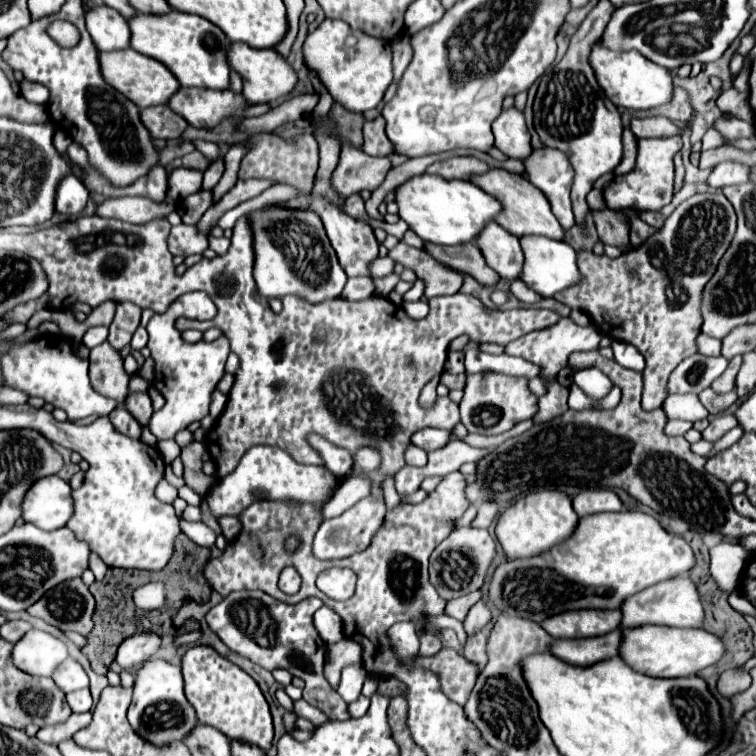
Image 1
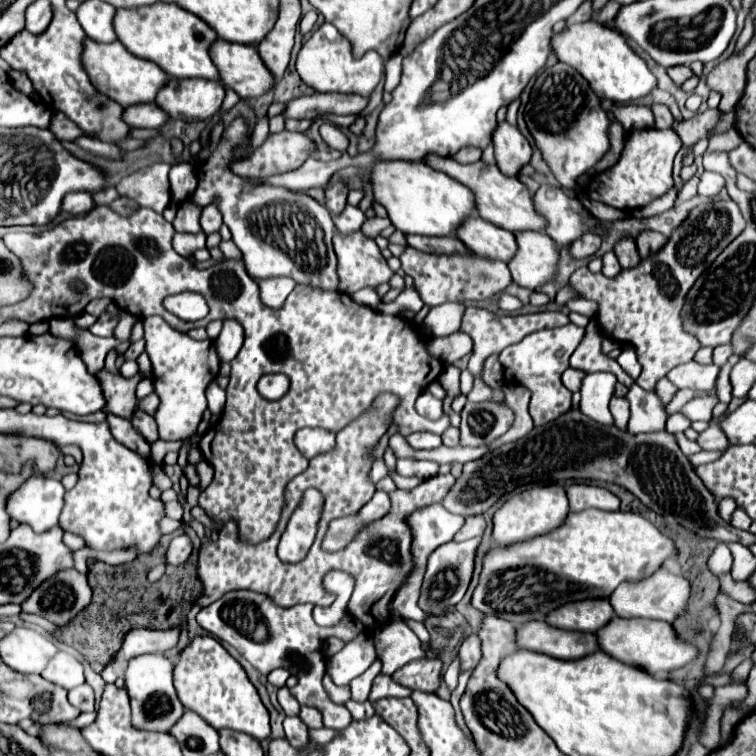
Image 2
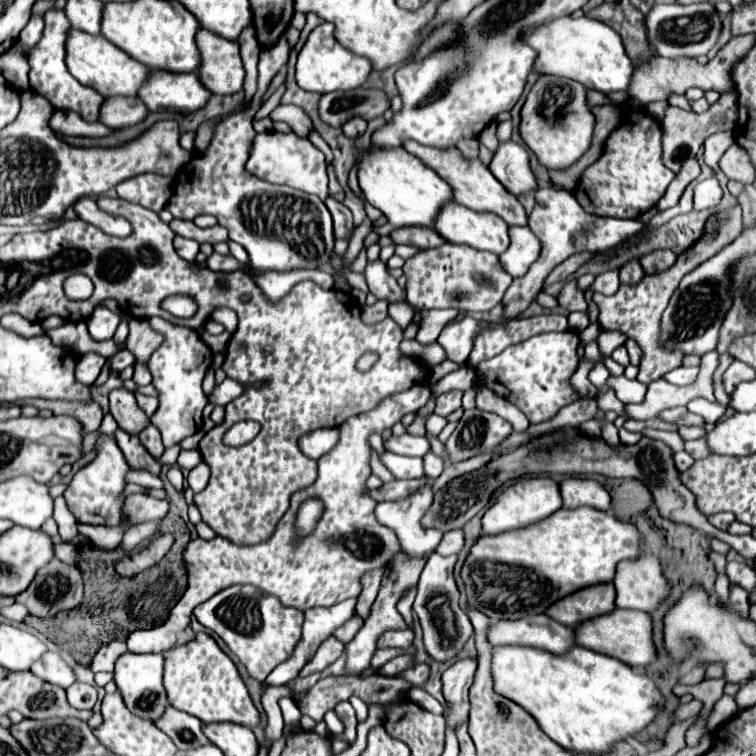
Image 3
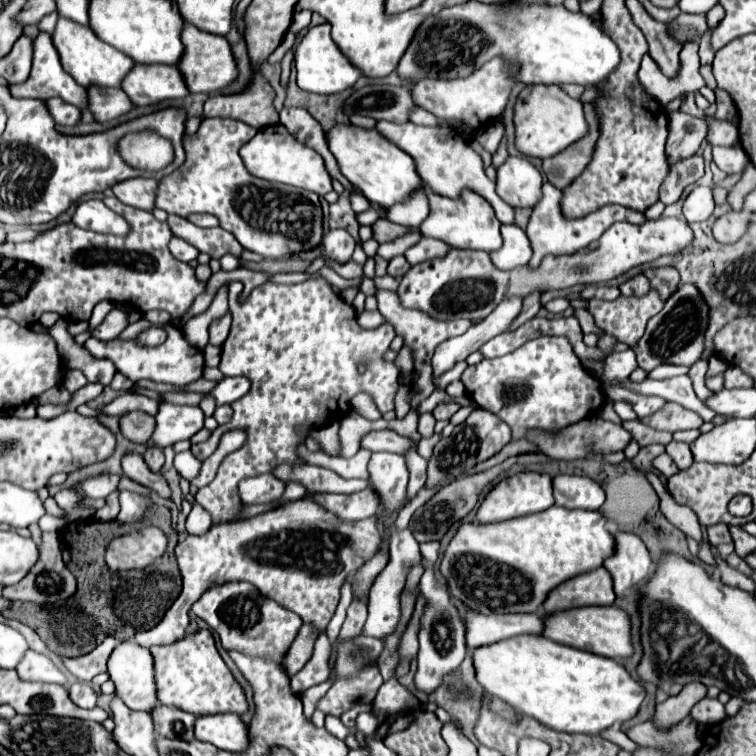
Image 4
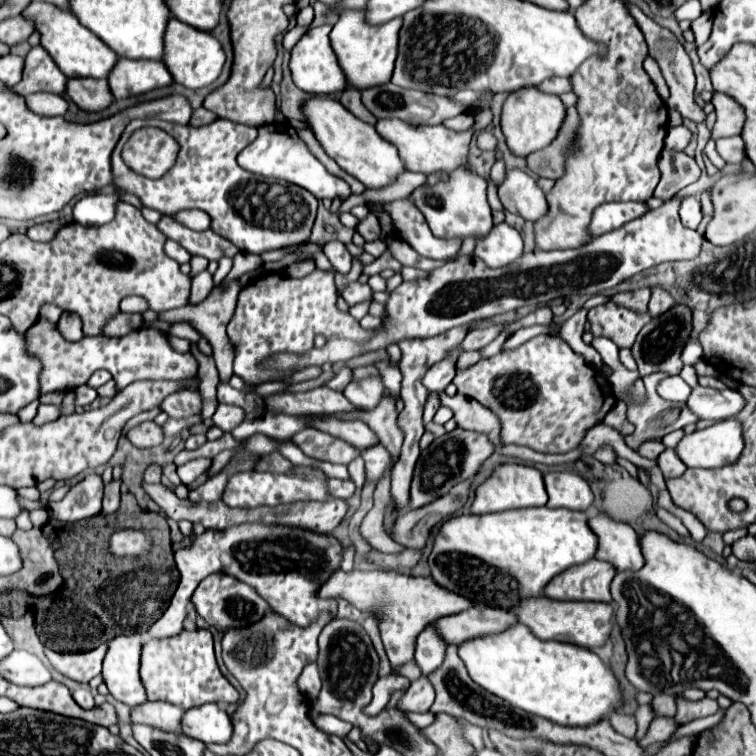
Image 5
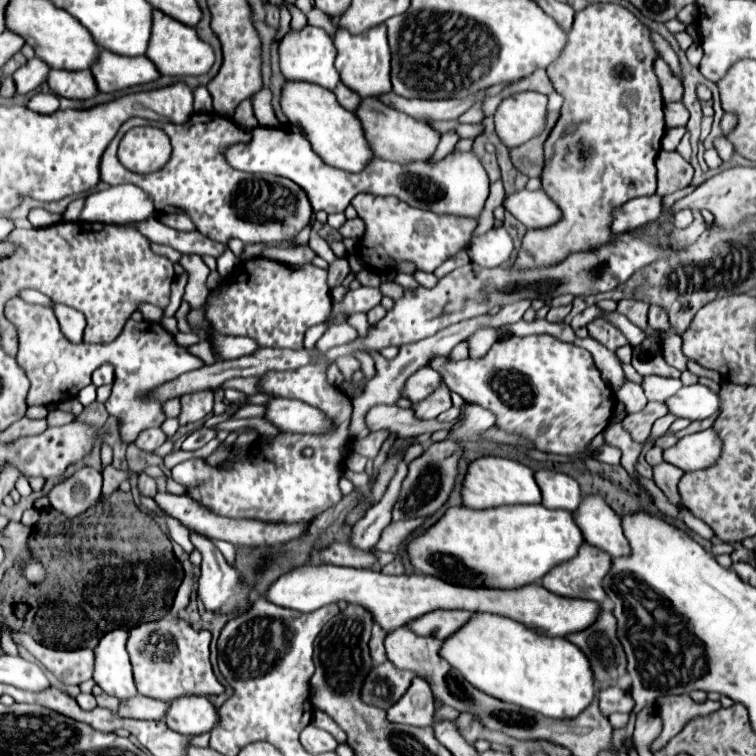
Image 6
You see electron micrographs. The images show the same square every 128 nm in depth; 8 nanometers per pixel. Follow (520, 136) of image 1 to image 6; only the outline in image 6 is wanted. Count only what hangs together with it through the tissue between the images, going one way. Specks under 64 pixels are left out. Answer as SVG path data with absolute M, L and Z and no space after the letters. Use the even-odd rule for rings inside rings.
M516 190L514 194L506 196L504 208L526 228L552 226L560 218L560 210L544 190Z

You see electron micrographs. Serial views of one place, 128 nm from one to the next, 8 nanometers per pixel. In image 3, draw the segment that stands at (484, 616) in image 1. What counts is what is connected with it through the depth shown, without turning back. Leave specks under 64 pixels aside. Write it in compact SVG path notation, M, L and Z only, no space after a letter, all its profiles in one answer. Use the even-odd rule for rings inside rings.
M464 658L454 662L444 674L442 674L442 684L444 684L444 698L452 704L452 714L450 714L450 724L458 726L468 718L468 688L472 684L476 672L476 660L474 658Z

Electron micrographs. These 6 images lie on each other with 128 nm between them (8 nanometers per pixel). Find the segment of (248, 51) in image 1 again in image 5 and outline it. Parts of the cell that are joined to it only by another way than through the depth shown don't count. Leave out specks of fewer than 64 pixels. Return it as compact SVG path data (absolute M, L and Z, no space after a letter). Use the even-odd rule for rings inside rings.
M172 18L168 22L168 30L164 36L164 50L166 50L164 64L168 64L168 68L172 68L174 82L178 82L186 88L192 88L192 90L210 86L220 76L224 62L226 62L226 54L222 50L222 44L210 32L202 32L198 28L182 24L176 18Z

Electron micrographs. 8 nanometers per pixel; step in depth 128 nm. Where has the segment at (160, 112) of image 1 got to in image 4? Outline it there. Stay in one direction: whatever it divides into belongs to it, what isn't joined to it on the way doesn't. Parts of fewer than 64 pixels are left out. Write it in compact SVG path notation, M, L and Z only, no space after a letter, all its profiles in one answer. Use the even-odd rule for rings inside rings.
M88 88L88 110L96 122L108 122L134 110L134 104L120 88Z

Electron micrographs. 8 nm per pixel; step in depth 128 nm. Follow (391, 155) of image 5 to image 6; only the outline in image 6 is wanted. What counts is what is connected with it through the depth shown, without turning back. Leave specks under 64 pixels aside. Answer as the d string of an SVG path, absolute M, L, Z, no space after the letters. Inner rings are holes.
M286 82L282 90L282 110L292 124L296 124L312 144L312 150L322 156L322 160L334 168L346 172L362 172L374 158L374 150L366 140L362 122L354 112L344 110L334 92L324 90L314 84L292 84Z

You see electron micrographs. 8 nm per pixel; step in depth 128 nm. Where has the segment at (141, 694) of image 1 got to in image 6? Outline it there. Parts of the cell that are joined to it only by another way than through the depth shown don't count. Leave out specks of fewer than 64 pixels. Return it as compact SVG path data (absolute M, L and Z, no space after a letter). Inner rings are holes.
M116 630L102 636L96 652L94 680L108 694L118 700L128 700L138 694L132 678L130 654L126 650L128 632Z

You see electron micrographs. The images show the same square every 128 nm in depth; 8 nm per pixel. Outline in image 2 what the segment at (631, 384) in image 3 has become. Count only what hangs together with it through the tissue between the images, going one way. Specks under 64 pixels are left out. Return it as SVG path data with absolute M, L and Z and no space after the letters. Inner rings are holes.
M634 384L626 398L630 400L630 422L628 428L632 432L658 432L665 430L665 423L669 415L666 408L662 408L662 400L656 392L646 392L638 384ZM678 433L675 435L675 437L678 444L680 444L680 448L682 448L682 452L684 452L686 456L692 456L692 454L696 454L696 452L700 452L700 450L702 450L698 442L692 442L692 440L688 440L684 433Z

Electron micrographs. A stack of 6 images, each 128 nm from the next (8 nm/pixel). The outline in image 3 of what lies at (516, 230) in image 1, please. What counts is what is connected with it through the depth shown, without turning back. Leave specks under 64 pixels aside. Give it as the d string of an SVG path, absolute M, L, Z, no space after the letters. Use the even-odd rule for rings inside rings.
M416 142L408 144L408 148L404 148L404 150L418 156L426 166L436 170L448 184L452 184L458 204L462 204L462 206L466 206L470 210L476 210L476 212L492 212L492 214L500 216L508 226L526 226L528 224L528 214L526 214L522 202L512 192L508 192L494 178L494 174L488 170L488 166L484 166L478 158L466 160L460 154L458 148L450 148L448 152L444 152L444 150L428 148L428 146L422 146L422 144L416 144Z

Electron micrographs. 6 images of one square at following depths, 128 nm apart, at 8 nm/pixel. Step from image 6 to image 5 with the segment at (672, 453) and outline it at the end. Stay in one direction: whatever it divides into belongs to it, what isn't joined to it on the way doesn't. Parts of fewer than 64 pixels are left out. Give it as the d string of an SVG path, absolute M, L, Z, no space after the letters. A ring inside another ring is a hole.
M724 420L710 428L686 434L676 446L678 456L688 468L720 468L734 464L744 450L742 422Z

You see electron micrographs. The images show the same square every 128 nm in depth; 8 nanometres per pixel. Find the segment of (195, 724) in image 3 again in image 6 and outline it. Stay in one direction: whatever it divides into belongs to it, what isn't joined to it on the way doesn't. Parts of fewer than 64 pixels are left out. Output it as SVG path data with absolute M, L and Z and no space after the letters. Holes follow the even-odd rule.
M134 696L132 700L124 700L120 704L118 714L122 718L136 718L136 720L164 720L170 704L146 696Z

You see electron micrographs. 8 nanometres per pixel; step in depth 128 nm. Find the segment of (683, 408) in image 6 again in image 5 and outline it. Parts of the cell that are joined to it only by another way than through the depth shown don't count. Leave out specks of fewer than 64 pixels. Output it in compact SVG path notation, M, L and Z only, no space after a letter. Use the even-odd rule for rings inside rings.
M696 386L686 404L700 418L726 420L726 418L734 418L740 412L740 408L746 406L746 400L740 392L730 388L714 390L714 388Z

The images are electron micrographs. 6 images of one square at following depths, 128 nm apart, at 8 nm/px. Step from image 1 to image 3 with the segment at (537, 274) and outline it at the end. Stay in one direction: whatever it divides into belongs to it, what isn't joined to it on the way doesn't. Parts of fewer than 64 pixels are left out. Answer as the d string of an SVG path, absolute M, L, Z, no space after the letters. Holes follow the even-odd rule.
M512 226L508 232L510 248L500 254L500 264L512 278L520 278L538 260L542 244L528 226Z

